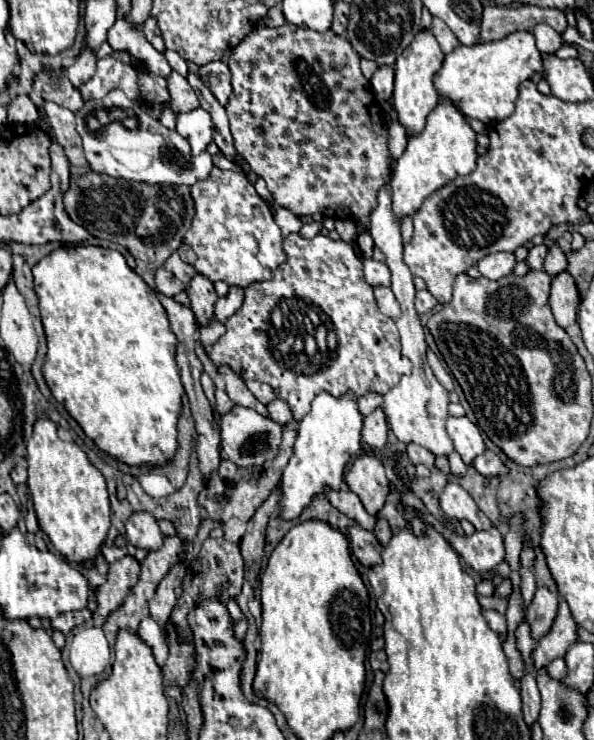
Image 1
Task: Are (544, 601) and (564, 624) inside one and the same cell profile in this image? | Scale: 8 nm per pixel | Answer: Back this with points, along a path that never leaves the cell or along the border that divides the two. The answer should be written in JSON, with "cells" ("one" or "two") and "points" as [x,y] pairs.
{"cells":"two","points":[[538,641],[549,632],[557,617],[559,598]]}

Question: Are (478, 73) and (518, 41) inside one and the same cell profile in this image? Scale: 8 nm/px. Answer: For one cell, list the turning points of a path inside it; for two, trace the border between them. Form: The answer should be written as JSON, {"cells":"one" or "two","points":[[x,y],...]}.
{"cells":"one","points":[[499,57]]}

